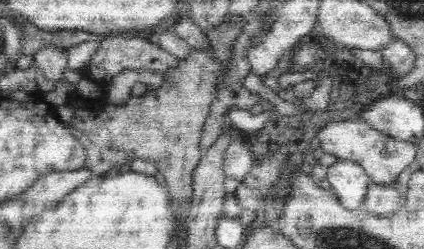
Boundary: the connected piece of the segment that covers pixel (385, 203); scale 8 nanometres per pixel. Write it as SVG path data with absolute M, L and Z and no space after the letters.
M373 181L368 183L368 193L364 199L364 209L373 213L374 216L382 218L389 214L395 213L398 209L406 206L404 198L396 189L396 184L392 185L376 185Z

